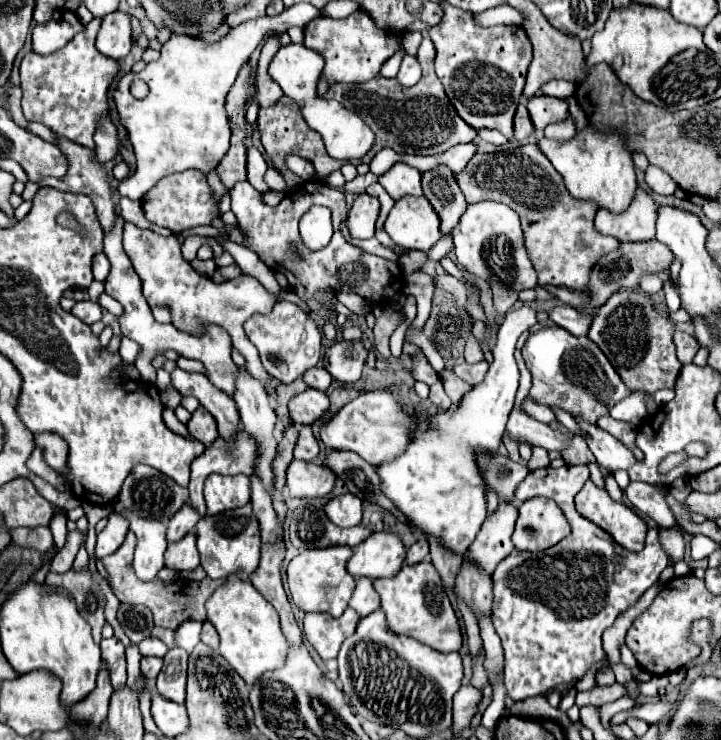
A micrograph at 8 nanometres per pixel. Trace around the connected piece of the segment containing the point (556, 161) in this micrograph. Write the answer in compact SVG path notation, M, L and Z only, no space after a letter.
M588 126L568 142L556 142L544 138L538 142L538 146L552 162L552 166L562 174L570 196L574 196L576 200L596 202L598 208L606 208L612 214L624 212L634 200L638 184L636 184L632 152L626 148L620 134L602 136L600 132L594 132L592 126Z

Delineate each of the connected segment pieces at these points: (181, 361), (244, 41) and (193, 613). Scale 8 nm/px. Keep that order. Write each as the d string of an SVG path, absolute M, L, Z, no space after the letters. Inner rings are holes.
M178 358L176 364L178 364L178 368L182 368L182 370L206 374L206 372L204 372L204 364L200 364L200 362L196 362L196 360L190 360L190 358Z
M294 4L274 18L248 20L212 44L192 36L170 36L158 62L150 62L140 74L124 74L114 90L114 104L120 124L128 130L136 154L136 170L118 184L118 194L142 200L162 176L188 168L196 168L202 174L214 170L230 147L231 129L224 102L238 70L268 32L286 32L290 26L304 28L316 16L320 16L320 10L312 4ZM136 76L150 86L148 96L142 100L130 94L130 84Z
M134 532L126 534L124 544L120 546L120 550L116 550L110 556L100 558L102 566L106 568L106 572L110 574L110 582L112 582L112 590L116 594L116 598L120 598L120 602L124 604L142 604L148 606L154 614L154 624L162 626L162 628L170 628L176 630L182 622L186 620L198 620L198 622L206 622L206 608L204 602L210 598L210 594L224 582L224 580L212 580L212 578L204 578L204 580L186 580L186 578L178 578L172 584L162 582L160 578L152 580L152 582L142 582L138 580L138 576L134 574L132 568L132 550L136 546L136 536Z

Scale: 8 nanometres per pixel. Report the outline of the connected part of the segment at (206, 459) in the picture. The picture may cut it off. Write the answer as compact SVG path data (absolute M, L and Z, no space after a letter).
M240 432L232 444L228 440L214 440L212 446L204 450L202 456L198 456L192 462L192 476L190 476L190 504L204 516L206 514L206 504L204 504L204 480L208 474L218 472L218 474L246 474L252 476L256 468L252 468L252 460L256 460L256 444Z

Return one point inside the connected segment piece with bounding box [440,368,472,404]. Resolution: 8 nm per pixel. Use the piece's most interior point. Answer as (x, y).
(454, 387)

